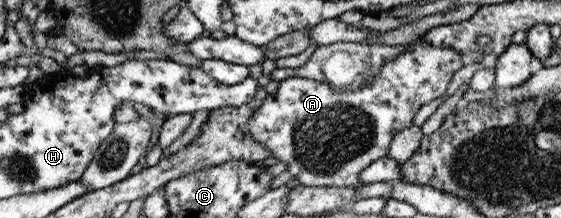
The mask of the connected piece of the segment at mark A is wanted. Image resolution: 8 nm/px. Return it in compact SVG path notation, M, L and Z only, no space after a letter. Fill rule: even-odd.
M419 38L406 45L408 45L409 48L404 52L397 54L394 58L388 59L388 62L380 67L379 74L372 77L372 79L364 85L364 88L351 90L350 93L344 91L335 92L331 87L328 87L326 83L315 82L314 80L308 80L308 78L289 77L280 81L274 93L266 93L265 97L262 99L261 105L254 111L252 118L247 122L247 127L251 134L250 138L254 139L257 143L260 143L263 147L266 147L271 152L270 158L276 158L276 160L284 162L284 164L288 166L287 170L292 175L292 178L298 180L302 187L360 187L361 184L358 180L359 172L369 164L372 164L372 161L387 155L387 150L389 149L388 145L391 143L394 134L408 128L412 124L413 116L422 104L426 104L427 102L430 102L430 100L442 96L453 74L466 62L461 54L452 50L449 46L432 46L427 42L421 42Z

